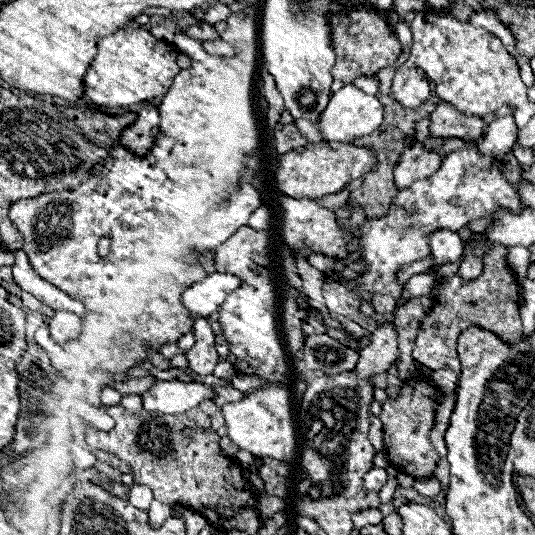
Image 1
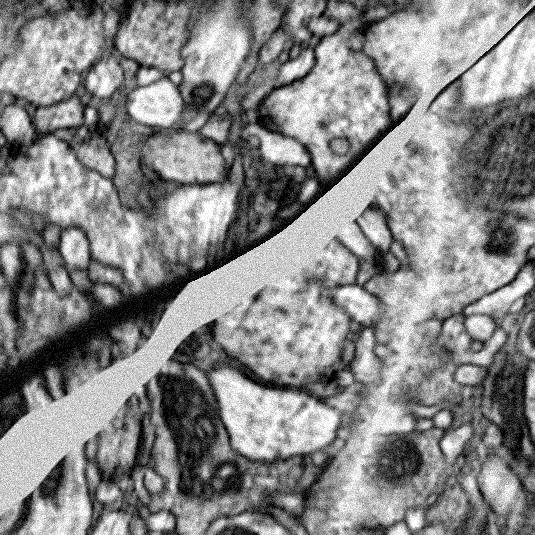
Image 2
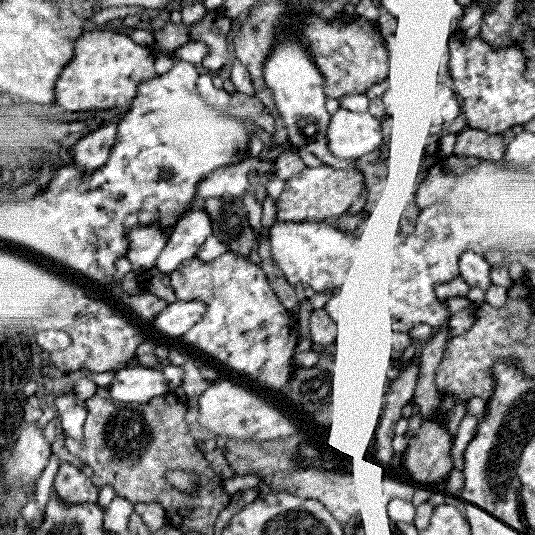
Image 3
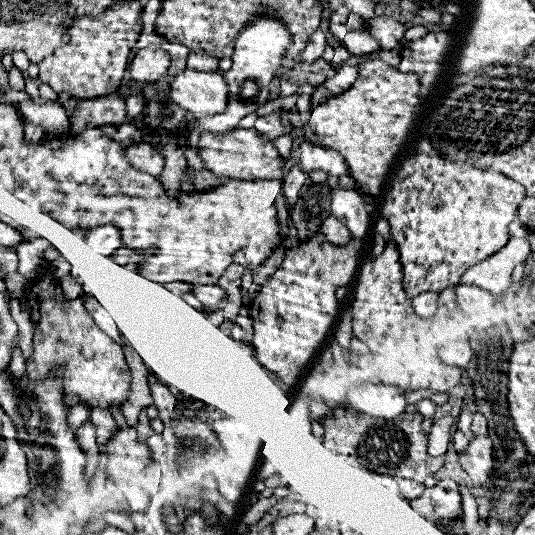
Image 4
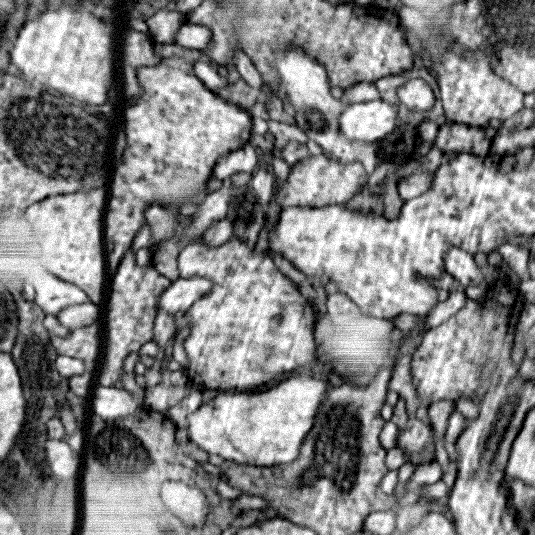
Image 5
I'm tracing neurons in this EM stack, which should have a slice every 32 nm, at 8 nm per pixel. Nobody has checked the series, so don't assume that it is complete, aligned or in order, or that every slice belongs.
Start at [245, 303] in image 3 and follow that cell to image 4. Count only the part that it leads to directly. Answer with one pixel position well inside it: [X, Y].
[298, 331]

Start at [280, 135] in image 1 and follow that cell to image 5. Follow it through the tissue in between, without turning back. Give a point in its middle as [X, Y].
[292, 153]

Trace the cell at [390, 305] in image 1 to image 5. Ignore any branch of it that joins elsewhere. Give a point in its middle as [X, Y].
[406, 323]

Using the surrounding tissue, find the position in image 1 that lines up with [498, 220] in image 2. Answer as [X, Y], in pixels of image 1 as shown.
[58, 204]

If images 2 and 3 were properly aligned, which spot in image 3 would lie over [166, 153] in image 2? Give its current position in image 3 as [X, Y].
[339, 188]

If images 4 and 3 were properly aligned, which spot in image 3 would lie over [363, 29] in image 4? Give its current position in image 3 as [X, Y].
[191, 38]

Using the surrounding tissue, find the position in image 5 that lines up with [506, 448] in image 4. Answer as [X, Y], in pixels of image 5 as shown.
[28, 449]

